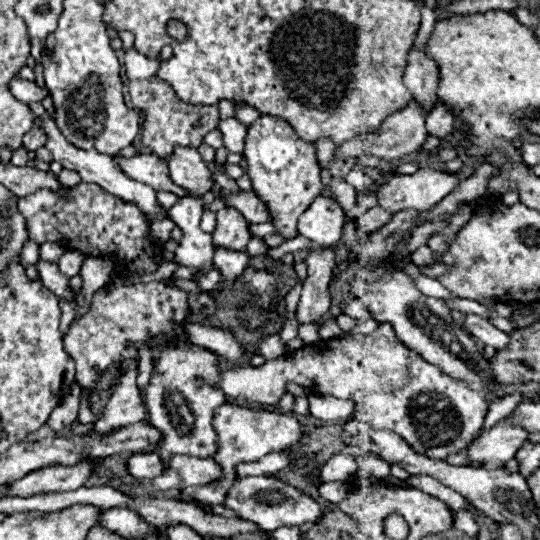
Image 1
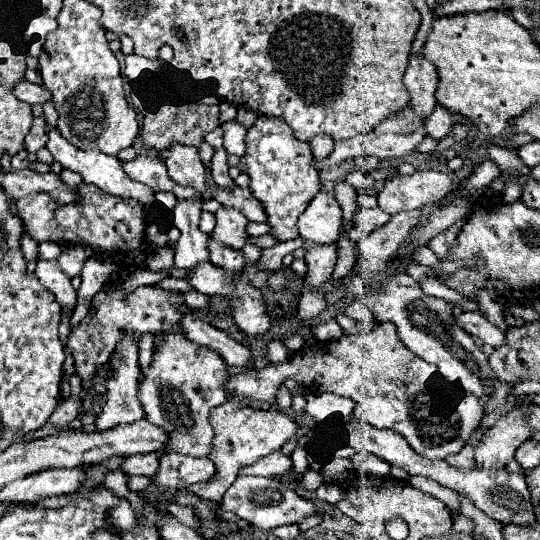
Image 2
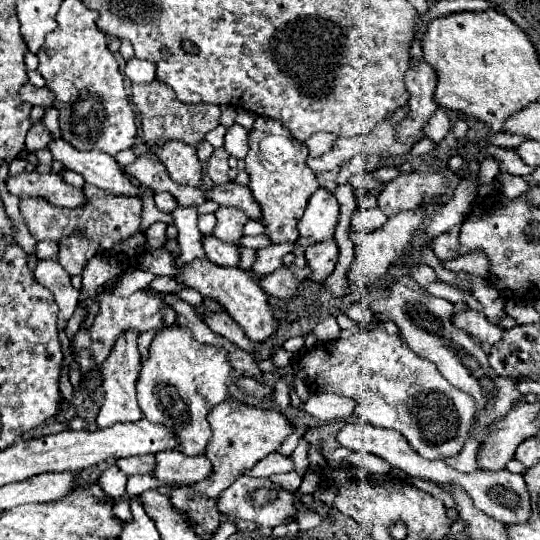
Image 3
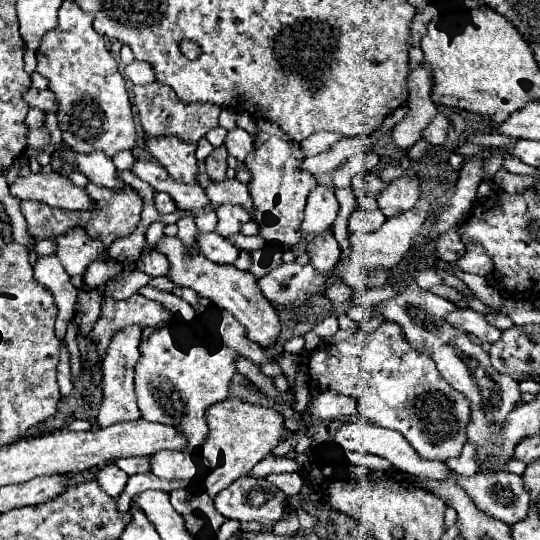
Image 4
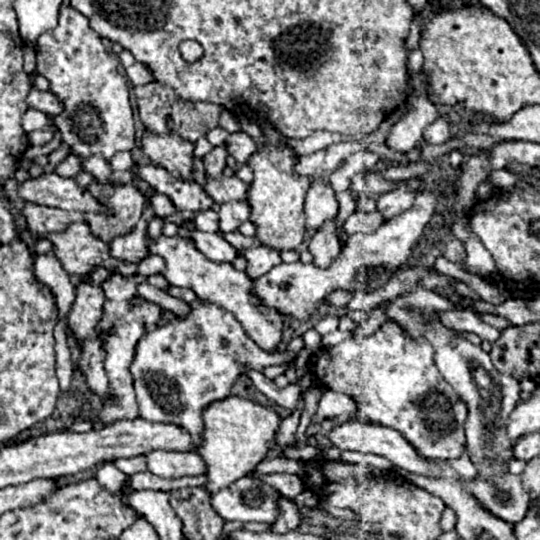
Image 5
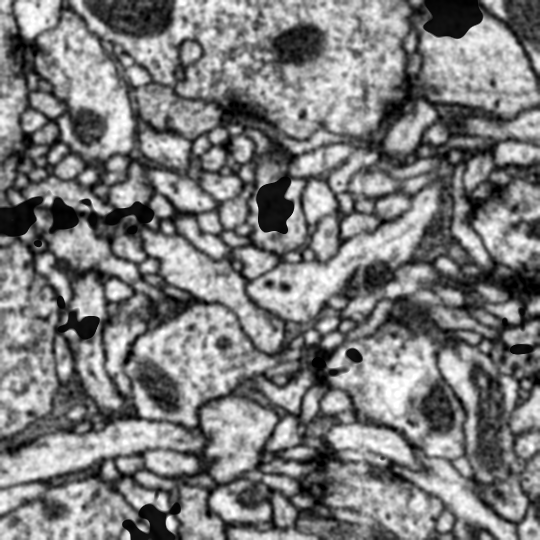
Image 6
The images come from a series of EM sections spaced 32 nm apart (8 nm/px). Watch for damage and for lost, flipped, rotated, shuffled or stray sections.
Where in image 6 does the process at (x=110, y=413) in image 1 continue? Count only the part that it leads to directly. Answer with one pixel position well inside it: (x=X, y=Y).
(x=119, y=338)

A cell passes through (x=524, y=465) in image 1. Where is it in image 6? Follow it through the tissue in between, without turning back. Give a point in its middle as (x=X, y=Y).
(x=528, y=445)

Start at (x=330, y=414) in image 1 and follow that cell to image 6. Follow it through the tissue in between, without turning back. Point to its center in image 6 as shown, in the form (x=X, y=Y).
(x=337, y=402)

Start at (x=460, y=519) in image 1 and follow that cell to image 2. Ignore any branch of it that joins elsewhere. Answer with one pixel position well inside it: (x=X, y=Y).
(x=460, y=522)

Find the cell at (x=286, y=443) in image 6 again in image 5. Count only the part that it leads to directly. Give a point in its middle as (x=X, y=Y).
(x=287, y=435)

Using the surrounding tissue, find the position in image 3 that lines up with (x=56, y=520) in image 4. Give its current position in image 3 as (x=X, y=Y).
(x=56, y=520)

